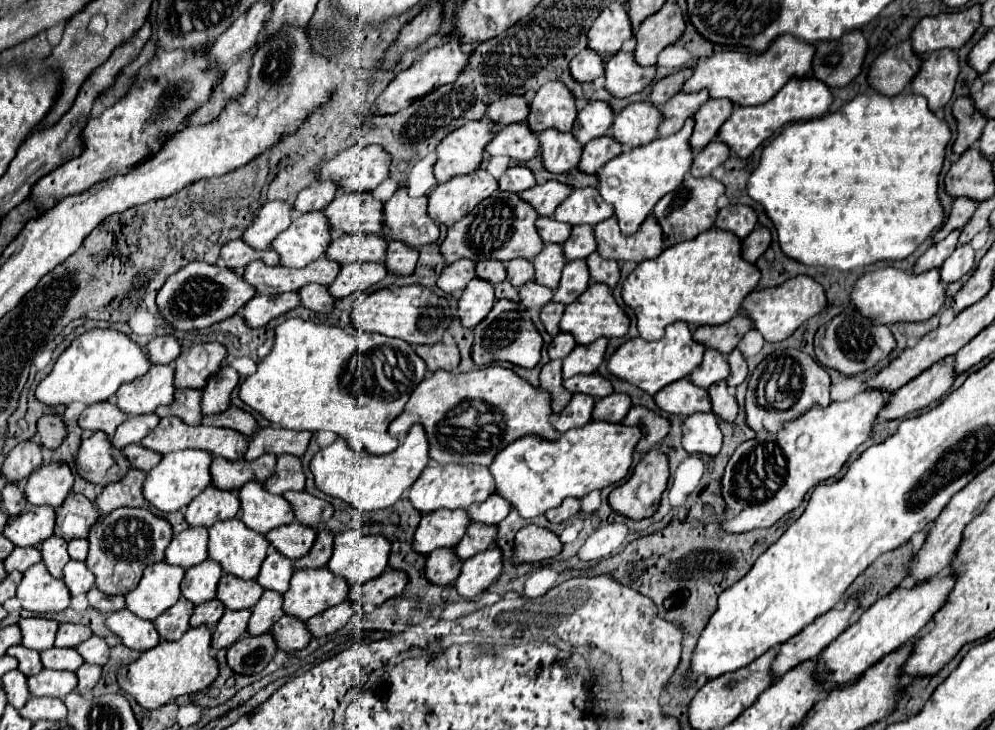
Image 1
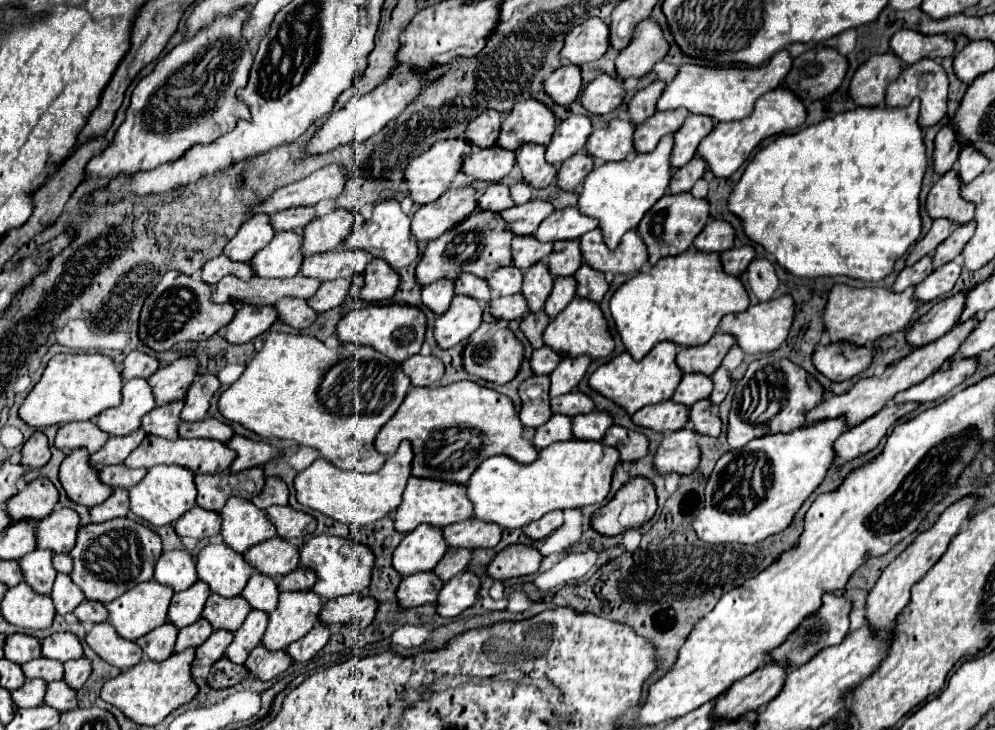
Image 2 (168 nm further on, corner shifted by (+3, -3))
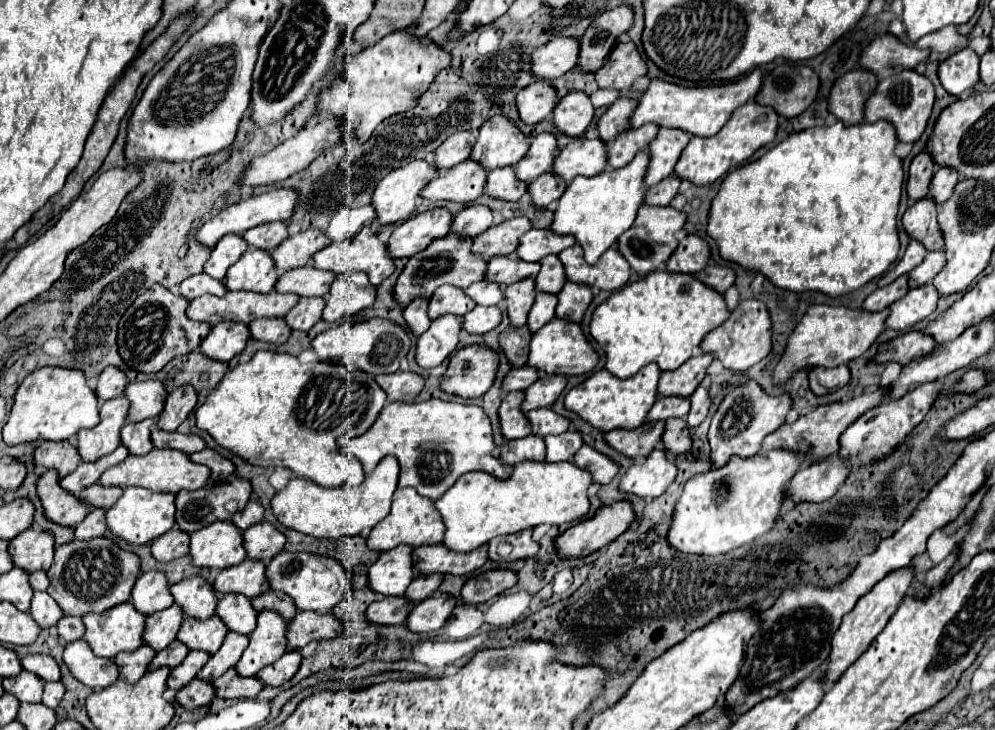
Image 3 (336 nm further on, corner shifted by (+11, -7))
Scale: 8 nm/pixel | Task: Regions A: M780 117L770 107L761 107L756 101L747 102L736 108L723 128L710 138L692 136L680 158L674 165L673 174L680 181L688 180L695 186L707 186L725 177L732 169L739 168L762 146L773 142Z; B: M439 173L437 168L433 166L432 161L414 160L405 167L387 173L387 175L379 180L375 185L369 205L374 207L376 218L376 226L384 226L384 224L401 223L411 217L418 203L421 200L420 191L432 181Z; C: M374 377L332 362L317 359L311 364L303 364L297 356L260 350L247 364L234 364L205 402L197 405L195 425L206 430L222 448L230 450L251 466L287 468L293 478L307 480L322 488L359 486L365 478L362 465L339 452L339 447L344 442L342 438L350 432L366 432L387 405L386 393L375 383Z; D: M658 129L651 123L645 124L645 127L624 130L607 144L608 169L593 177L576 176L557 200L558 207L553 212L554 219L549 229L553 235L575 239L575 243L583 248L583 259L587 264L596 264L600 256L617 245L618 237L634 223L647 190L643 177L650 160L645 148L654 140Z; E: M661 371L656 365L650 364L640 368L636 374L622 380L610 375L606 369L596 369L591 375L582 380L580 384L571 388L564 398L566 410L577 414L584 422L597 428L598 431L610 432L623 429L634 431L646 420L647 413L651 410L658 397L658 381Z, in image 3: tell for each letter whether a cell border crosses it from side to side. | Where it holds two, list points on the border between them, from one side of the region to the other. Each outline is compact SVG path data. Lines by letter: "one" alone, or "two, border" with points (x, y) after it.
A: one
B: one
C: one
D: two, border (644, 151), (639, 151), (621, 167), (608, 168)
E: one

